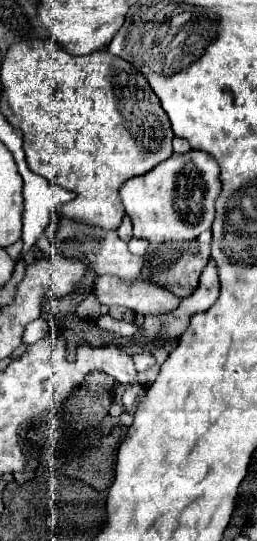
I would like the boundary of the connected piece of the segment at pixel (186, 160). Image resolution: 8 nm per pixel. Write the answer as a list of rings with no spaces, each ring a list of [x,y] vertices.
[[[205,151],[173,153],[169,161],[157,165],[145,175],[137,175],[123,183],[121,199],[133,221],[133,235],[155,243],[191,241],[211,229],[215,219],[215,201],[221,195],[219,165]]]

